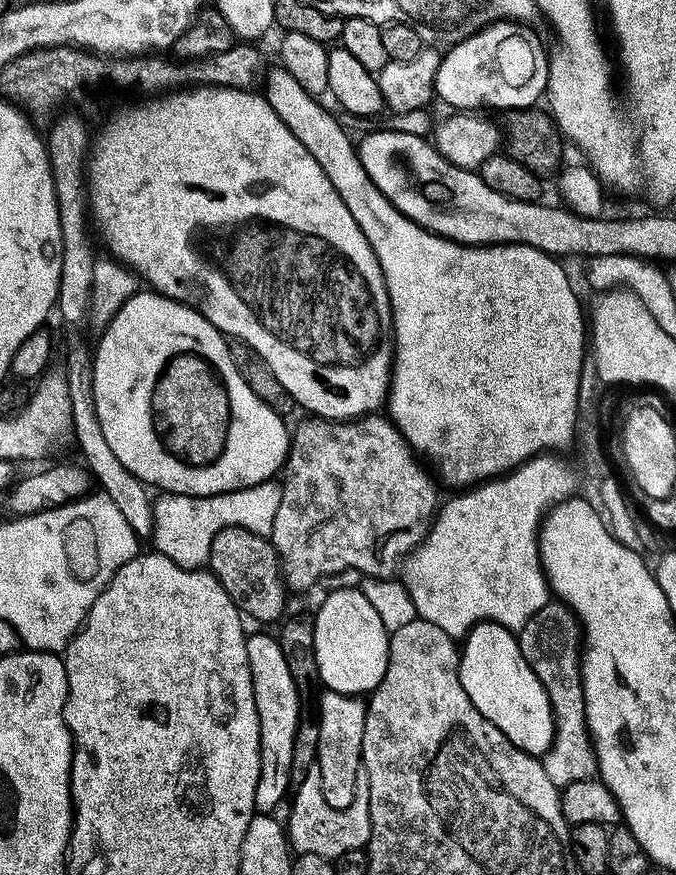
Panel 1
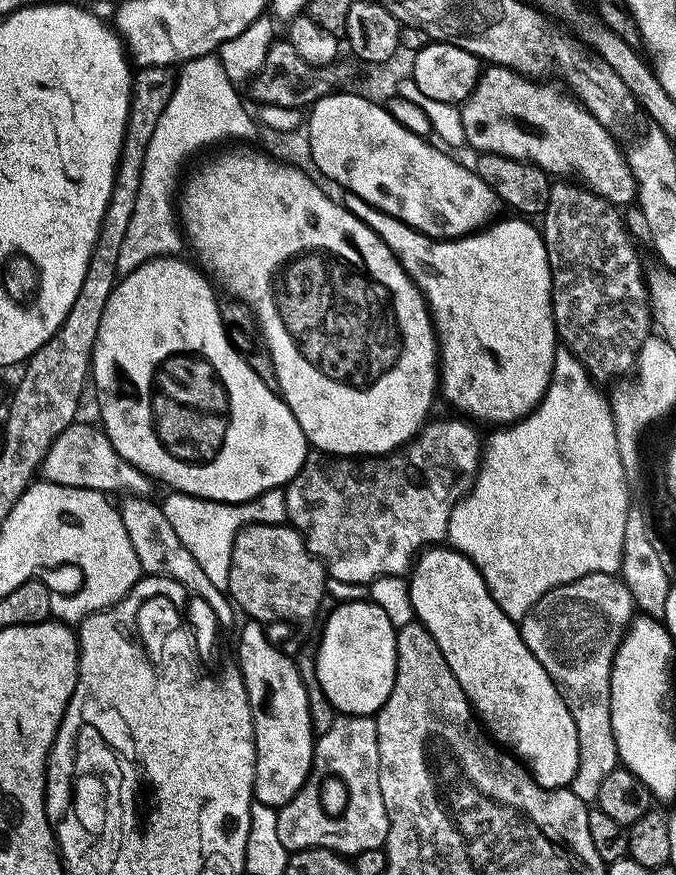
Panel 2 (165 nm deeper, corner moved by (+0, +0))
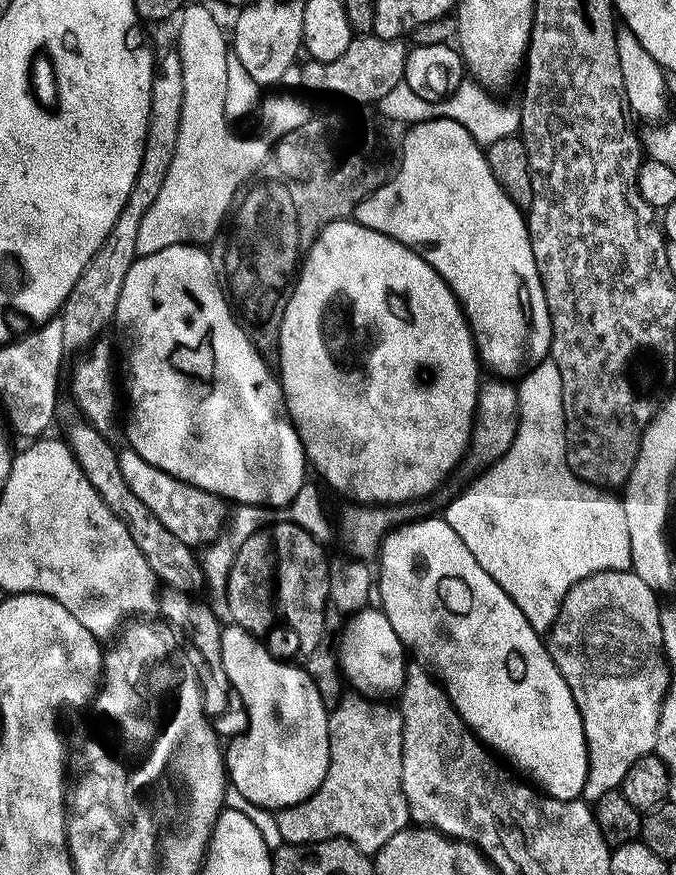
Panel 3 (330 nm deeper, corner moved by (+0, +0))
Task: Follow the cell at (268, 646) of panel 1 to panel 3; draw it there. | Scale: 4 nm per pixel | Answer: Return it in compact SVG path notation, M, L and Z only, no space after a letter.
M241 628L224 629L222 662L222 672L224 676L228 675L227 683L231 691L240 695L240 700L248 711L248 729L226 748L228 778L235 795L237 792L241 801L269 810L293 808L306 802L322 786L330 766L330 709L322 702L318 686L314 686L310 674L303 667L295 668L292 664L275 660L268 653L264 642Z

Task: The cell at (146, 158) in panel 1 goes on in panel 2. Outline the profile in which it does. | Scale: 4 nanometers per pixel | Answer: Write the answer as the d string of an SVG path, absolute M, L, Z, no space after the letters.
M228 152L225 156L220 156L217 160L212 160L205 166L201 172L196 172L183 185L182 195L178 200L178 216L182 221L182 231L186 237L187 247L192 248L192 252L197 256L199 267L221 289L225 288L230 295L236 300L241 300L245 304L247 311L256 317L256 321L260 323L260 328L264 332L266 342L270 346L270 354L274 358L274 366L278 374L278 382L280 383L278 392L283 396L285 402L290 406L290 410L294 414L294 418L298 418L298 426L302 426L302 430L306 434L309 445L317 452L323 452L326 456L339 456L341 458L388 458L393 454L399 453L410 444L414 437L424 429L424 425L429 423L430 417L433 415L432 407L436 404L436 396L438 400L438 389L440 386L440 341L436 339L436 325L432 323L432 314L428 310L428 302L420 292L414 281L406 274L404 267L398 262L396 255L390 250L390 246L386 246L386 242L382 242L382 238L378 238L378 234L374 234L374 230L370 230L370 226L366 226L356 217L355 214L348 211L343 203L335 204L306 173L300 168L295 168L292 164L279 164L276 160L271 160L268 156L263 156L260 152Z

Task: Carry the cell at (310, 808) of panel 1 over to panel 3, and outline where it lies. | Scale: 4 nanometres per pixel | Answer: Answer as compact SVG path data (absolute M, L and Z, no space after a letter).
M348 694L345 695L342 703L334 709L331 709L329 718L328 718L328 729L330 730L330 766L328 767L328 773L326 778L322 782L322 786L309 798L306 802L302 802L298 806L293 808L285 808L283 811L277 815L276 821L278 822L278 830L282 830L282 838L284 839L285 844L293 844L294 846L302 846L303 844L317 844L318 842L326 842L327 840L349 840L354 846L358 846L358 850L362 850L367 856L375 857L376 853L382 850L382 846L386 846L386 842L390 842L390 838L394 838L394 834L398 834L402 830L406 830L413 823L412 811L410 806L406 802L406 794L404 793L404 787L402 786L402 746L404 745L404 719L400 713L399 707L393 706L392 708L388 704L380 704L384 702L377 702L375 699L369 698L364 694Z

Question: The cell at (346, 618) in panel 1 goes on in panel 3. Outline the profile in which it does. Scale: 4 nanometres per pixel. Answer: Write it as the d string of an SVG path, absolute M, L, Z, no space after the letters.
M380 610L357 612L347 621L340 661L344 667L345 681L351 687L353 684L357 693L367 694L372 698L383 697L380 696L383 692L395 693L403 689L410 663L404 644L398 634L394 634L394 626L390 626L390 622Z

